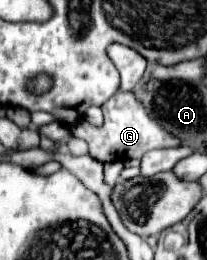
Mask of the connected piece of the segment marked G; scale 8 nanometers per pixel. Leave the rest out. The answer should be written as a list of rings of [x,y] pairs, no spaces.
[[[117,92],[101,106],[101,110],[105,116],[105,124],[101,128],[95,128],[85,120],[71,126],[73,136],[85,140],[89,144],[89,156],[99,162],[123,162],[127,158],[141,158],[149,150],[171,148],[179,144],[179,140],[173,134],[165,132],[161,124],[143,108],[143,104],[131,92]]]

